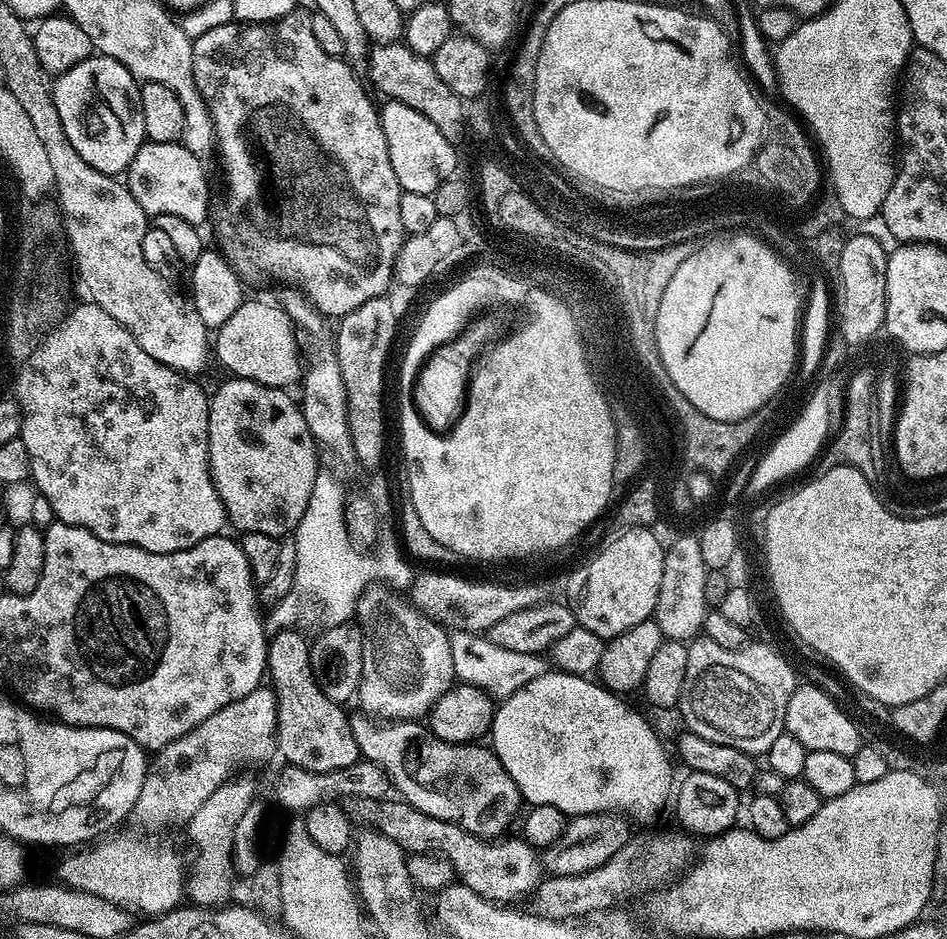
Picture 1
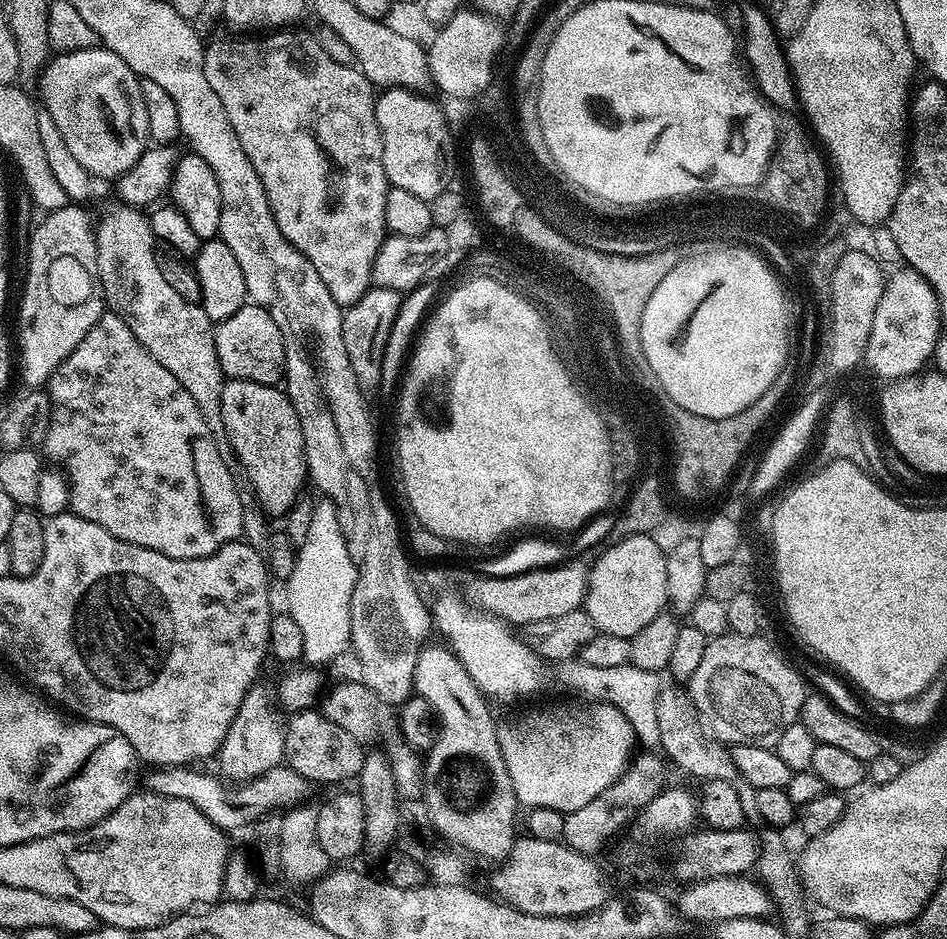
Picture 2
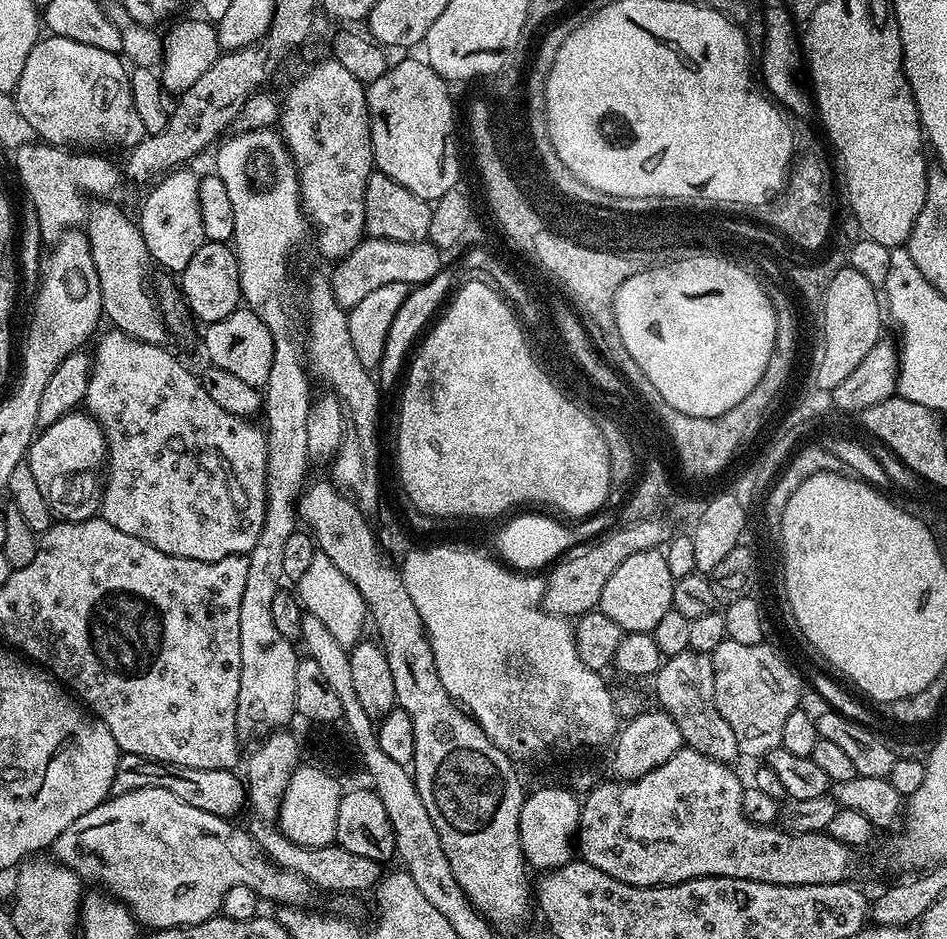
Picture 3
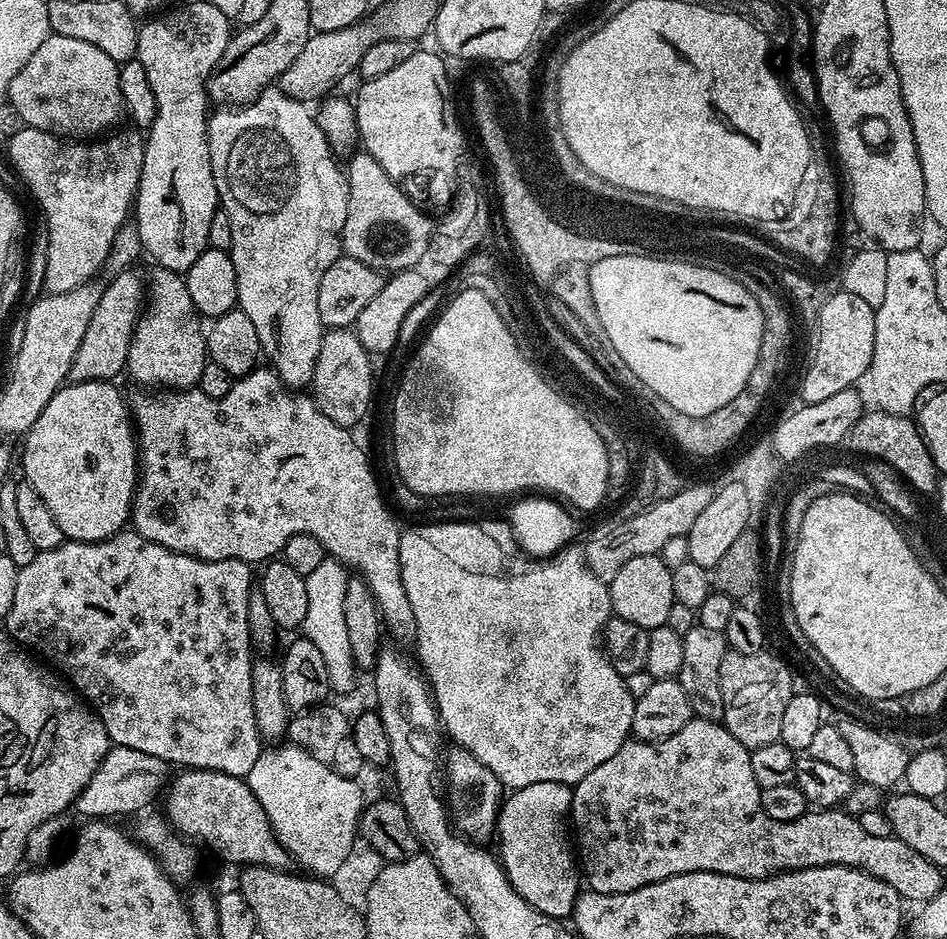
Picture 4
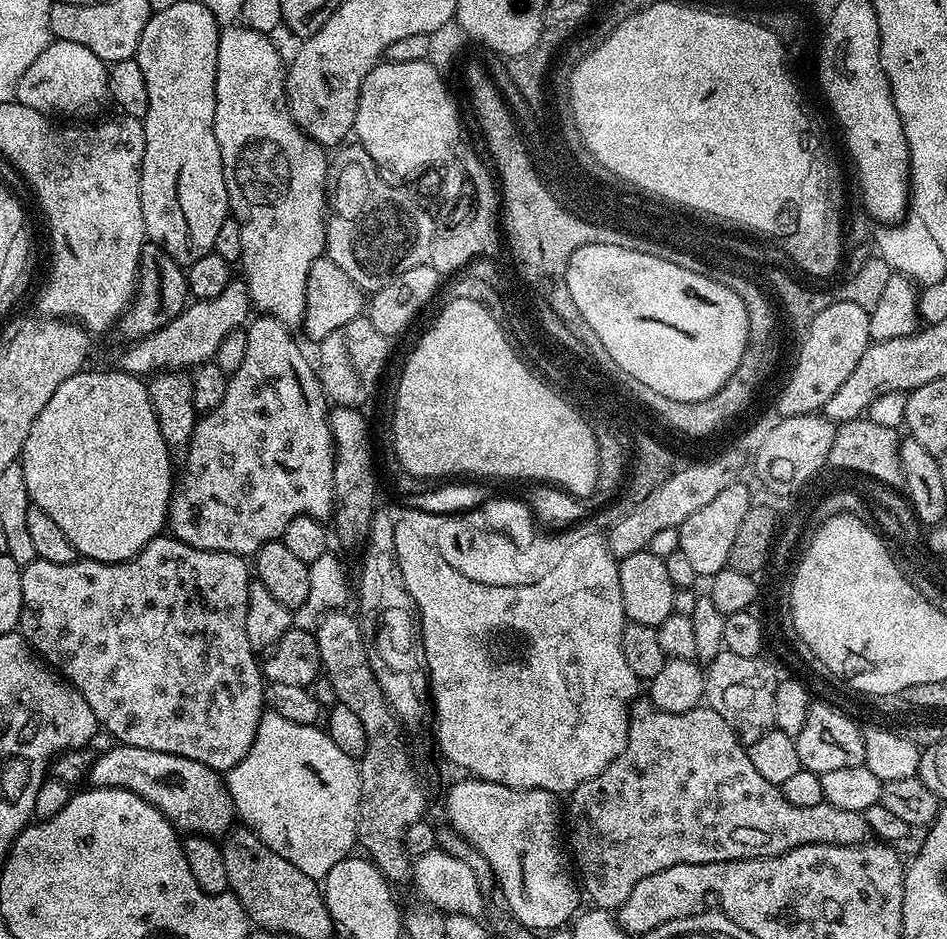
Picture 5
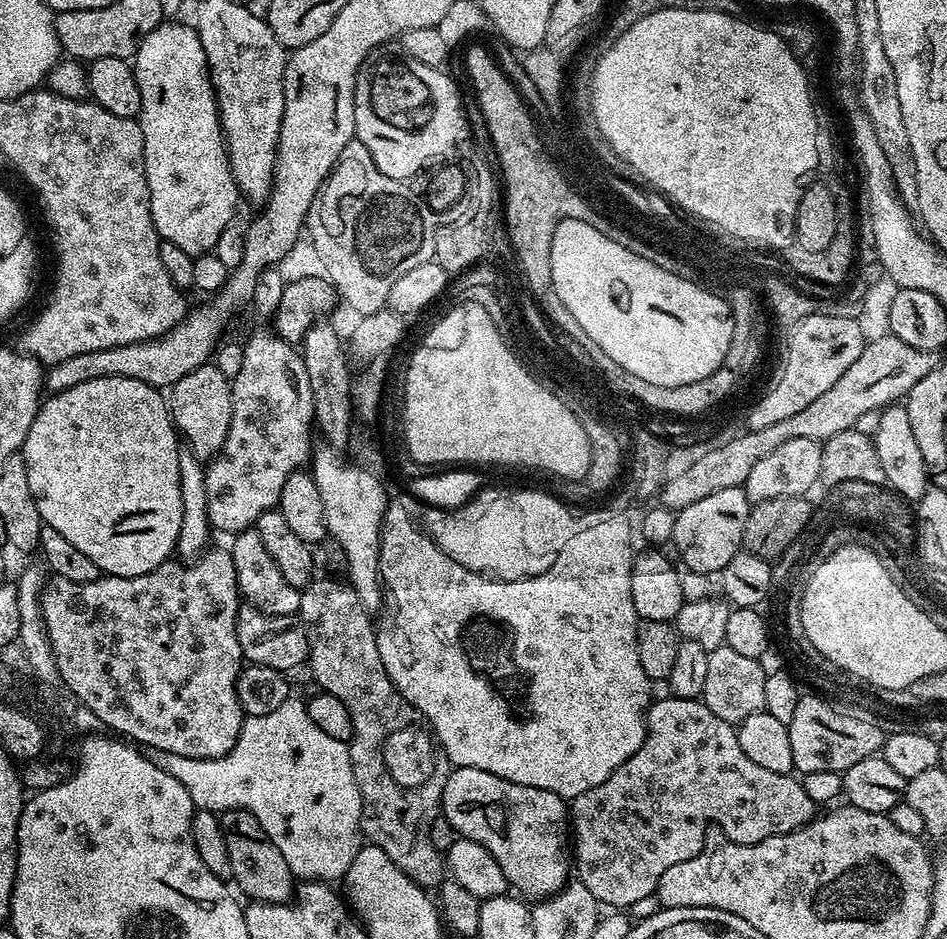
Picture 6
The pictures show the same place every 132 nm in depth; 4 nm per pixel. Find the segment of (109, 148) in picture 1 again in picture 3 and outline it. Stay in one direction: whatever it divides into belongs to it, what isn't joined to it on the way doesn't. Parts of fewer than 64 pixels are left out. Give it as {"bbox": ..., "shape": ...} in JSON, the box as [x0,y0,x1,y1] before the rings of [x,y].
{"bbox":[14,35,146,150],"shape":[[[45,35],[36,41],[36,45],[30,50],[30,58],[26,58],[26,66],[22,66],[22,78],[18,78],[14,89],[16,104],[24,118],[30,122],[35,135],[45,144],[67,146],[72,150],[108,150],[104,148],[131,150],[137,142],[144,139],[146,133],[142,122],[138,119],[138,110],[134,110],[134,98],[130,94],[130,82],[128,81],[130,72],[127,67],[124,69],[123,63],[125,64],[125,61],[117,53],[98,50],[98,46],[82,46],[82,42],[70,42],[70,38]]]}

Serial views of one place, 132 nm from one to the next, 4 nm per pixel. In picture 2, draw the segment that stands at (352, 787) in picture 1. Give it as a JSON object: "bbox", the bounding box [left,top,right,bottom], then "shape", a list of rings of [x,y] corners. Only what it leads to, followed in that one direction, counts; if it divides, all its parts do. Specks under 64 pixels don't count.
{"bbox":[143,764,306,834],"shape":[[[170,764],[152,766],[144,776],[143,787],[149,792],[166,798],[182,798],[182,802],[190,802],[214,826],[224,829],[225,833],[233,834],[239,828],[247,829],[256,820],[260,820],[275,810],[287,810],[299,805],[306,788],[306,782],[294,769],[281,766],[274,770],[266,770],[266,774],[253,776],[243,782],[229,782],[219,775],[211,776],[208,772],[199,772],[199,767]]]}

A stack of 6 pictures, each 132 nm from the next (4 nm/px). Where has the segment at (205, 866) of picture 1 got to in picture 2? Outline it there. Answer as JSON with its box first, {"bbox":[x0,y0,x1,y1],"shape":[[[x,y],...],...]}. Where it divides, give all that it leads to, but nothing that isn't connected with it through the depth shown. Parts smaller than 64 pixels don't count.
{"bbox":[218,684,286,782],"shape":[[[253,684],[246,698],[242,698],[242,706],[238,706],[238,714],[234,722],[230,722],[230,730],[226,730],[226,738],[218,753],[219,771],[232,782],[250,780],[253,776],[261,776],[266,774],[266,770],[274,770],[284,764],[286,716],[278,707],[273,689],[271,692],[263,688],[262,684]]]}

